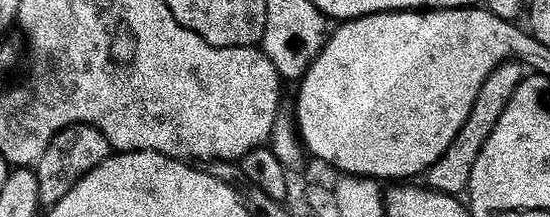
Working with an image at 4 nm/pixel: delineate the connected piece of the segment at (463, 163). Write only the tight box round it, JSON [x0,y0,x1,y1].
[427,60,527,196]

